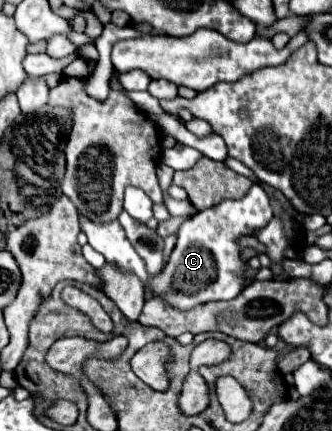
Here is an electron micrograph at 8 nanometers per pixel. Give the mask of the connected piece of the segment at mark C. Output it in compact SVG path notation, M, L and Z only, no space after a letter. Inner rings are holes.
M251 186L241 200L223 200L221 204L187 218L177 234L177 246L169 264L151 278L151 292L181 310L213 300L233 300L249 284L237 240L241 236L255 236L271 218L269 198L261 186Z

